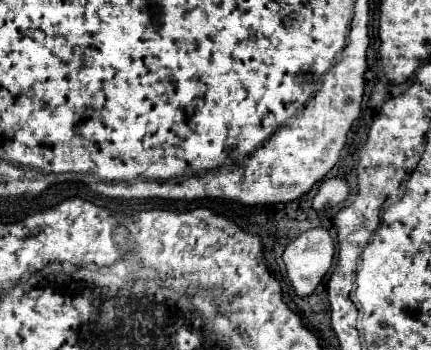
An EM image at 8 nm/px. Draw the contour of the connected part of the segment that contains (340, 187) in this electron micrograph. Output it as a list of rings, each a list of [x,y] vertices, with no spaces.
[[[326,179],[320,185],[318,195],[312,201],[312,207],[314,207],[314,211],[326,211],[326,209],[342,203],[348,197],[348,193],[350,193],[350,189],[348,189],[346,181],[342,181],[342,179]]]

